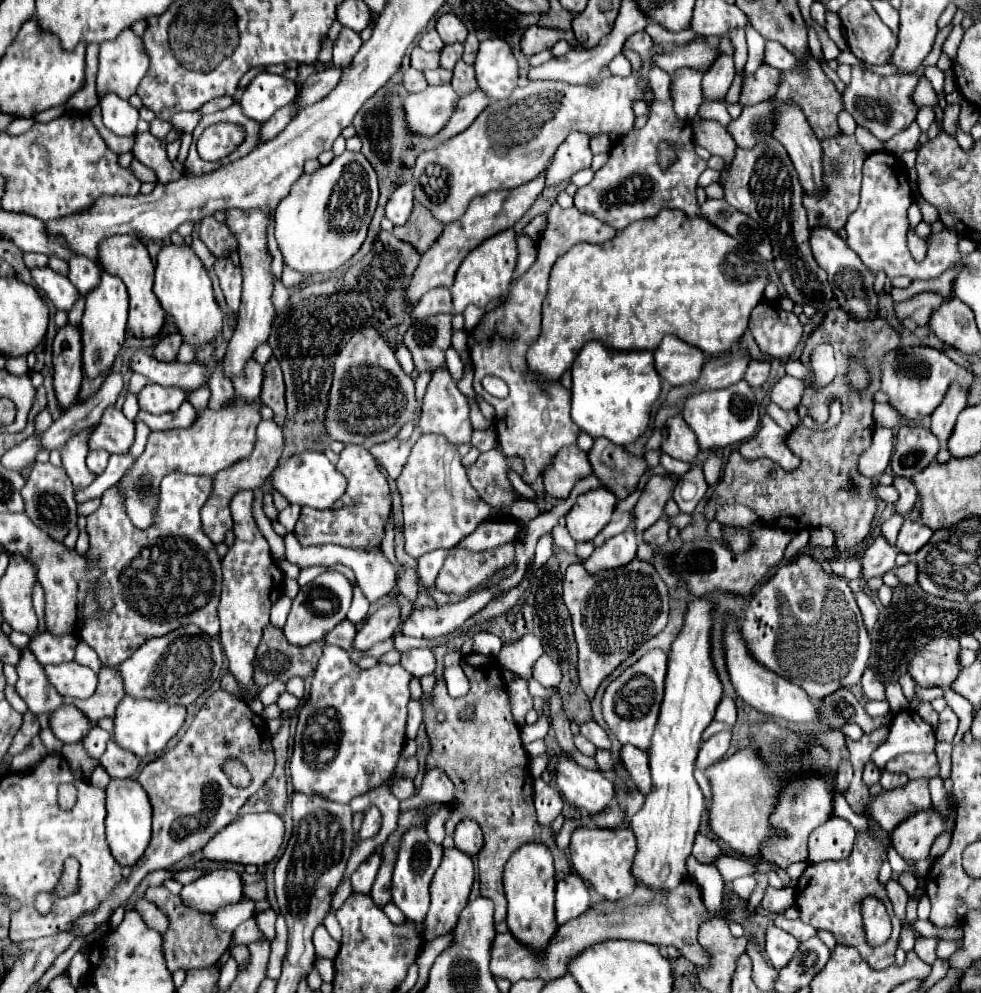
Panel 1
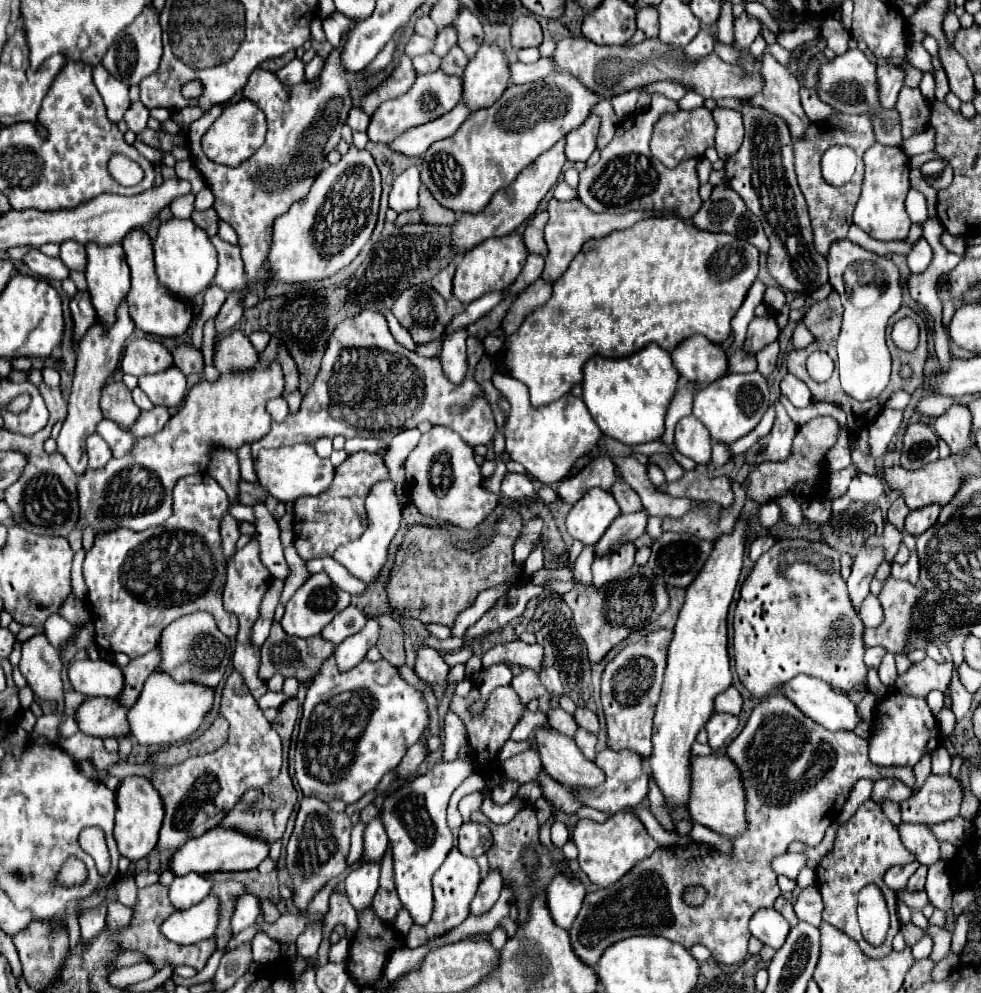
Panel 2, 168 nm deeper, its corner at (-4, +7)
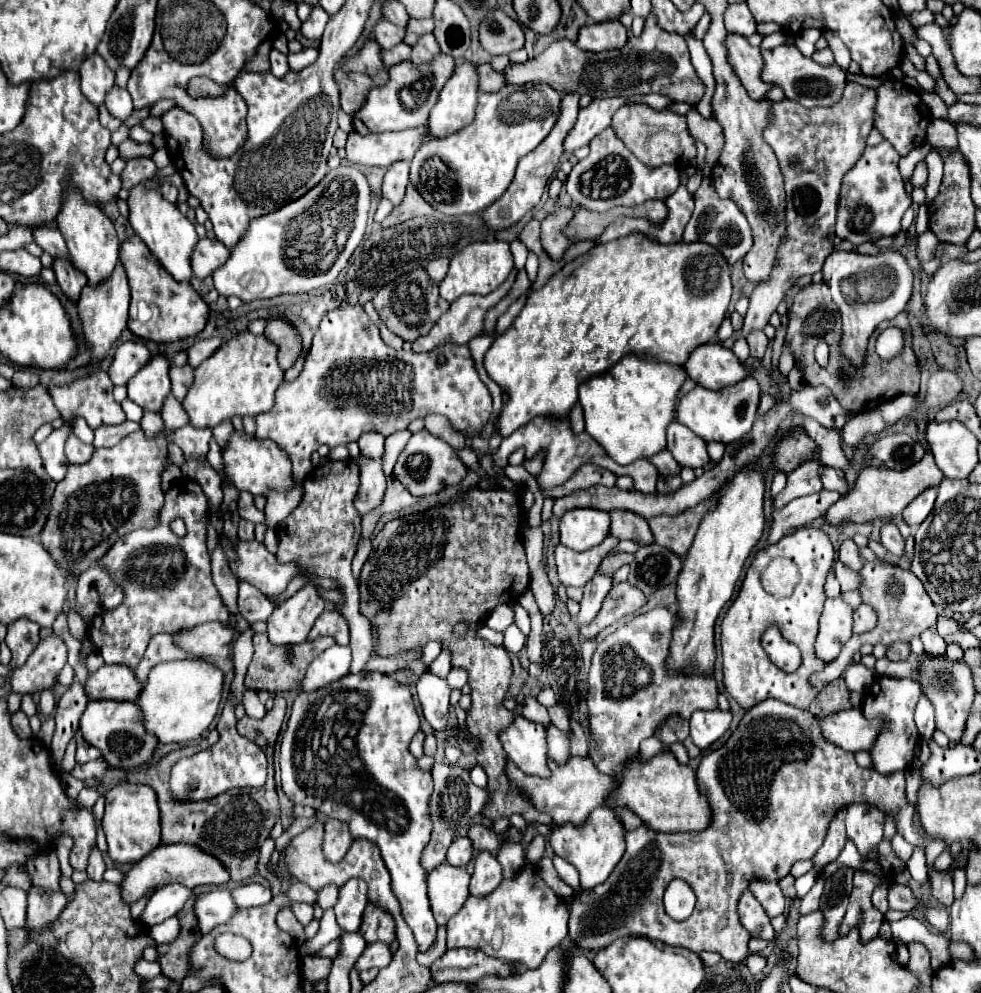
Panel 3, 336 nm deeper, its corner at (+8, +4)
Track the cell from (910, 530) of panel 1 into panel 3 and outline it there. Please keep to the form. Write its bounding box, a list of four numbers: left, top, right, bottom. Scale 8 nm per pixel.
[902,488,938,528]

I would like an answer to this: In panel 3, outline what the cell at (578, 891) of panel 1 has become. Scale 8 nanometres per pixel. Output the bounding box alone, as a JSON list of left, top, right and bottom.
[448,864,568,968]

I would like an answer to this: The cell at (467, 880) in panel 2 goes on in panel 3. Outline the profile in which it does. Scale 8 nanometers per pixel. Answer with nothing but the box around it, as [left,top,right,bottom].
[428,862,470,926]

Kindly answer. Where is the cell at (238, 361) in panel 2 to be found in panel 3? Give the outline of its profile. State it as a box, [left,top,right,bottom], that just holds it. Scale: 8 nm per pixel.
[188,338,222,368]

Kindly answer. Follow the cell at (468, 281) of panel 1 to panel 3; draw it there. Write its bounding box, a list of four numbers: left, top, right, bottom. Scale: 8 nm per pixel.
[440,240,514,302]

